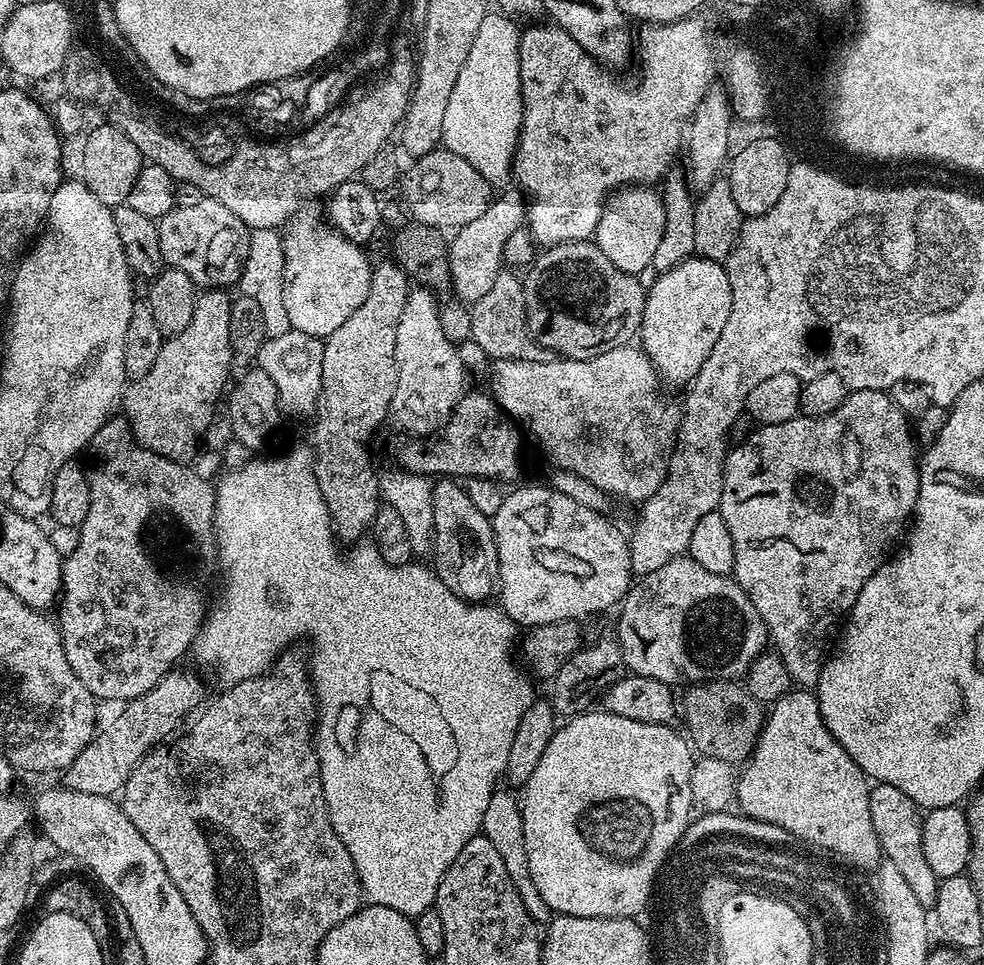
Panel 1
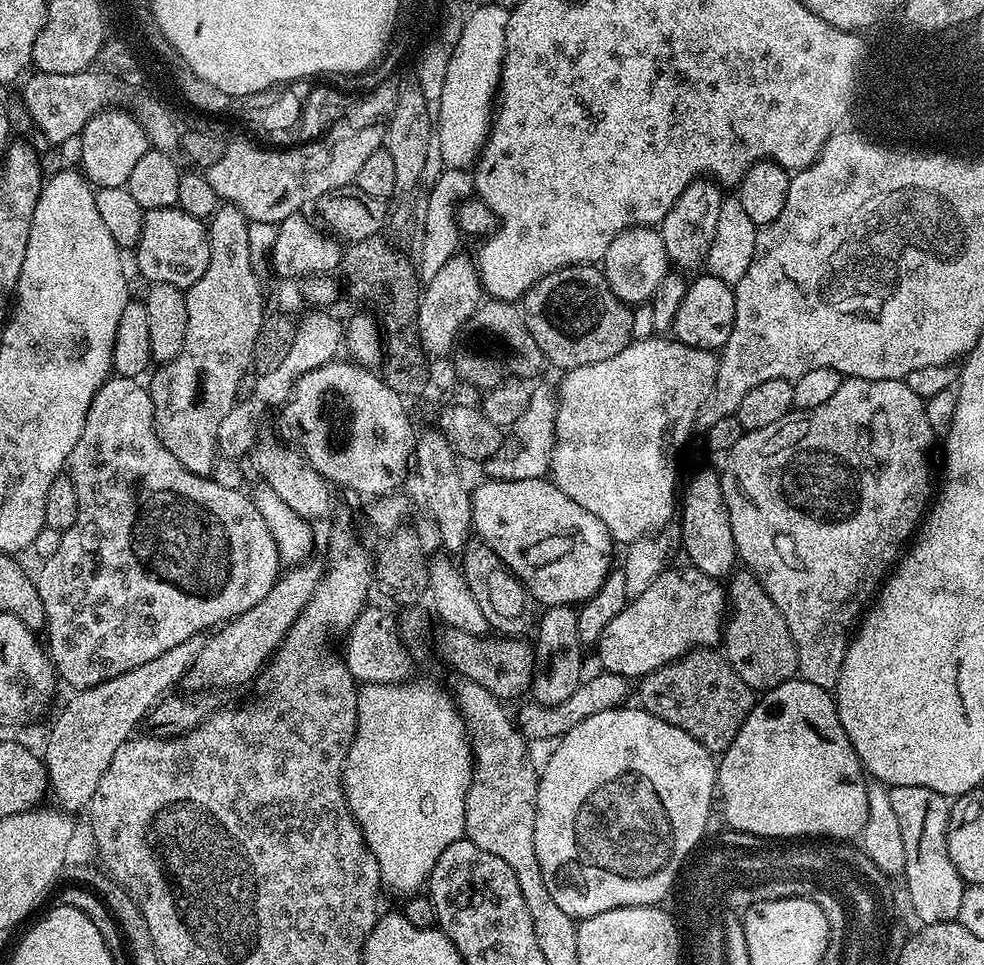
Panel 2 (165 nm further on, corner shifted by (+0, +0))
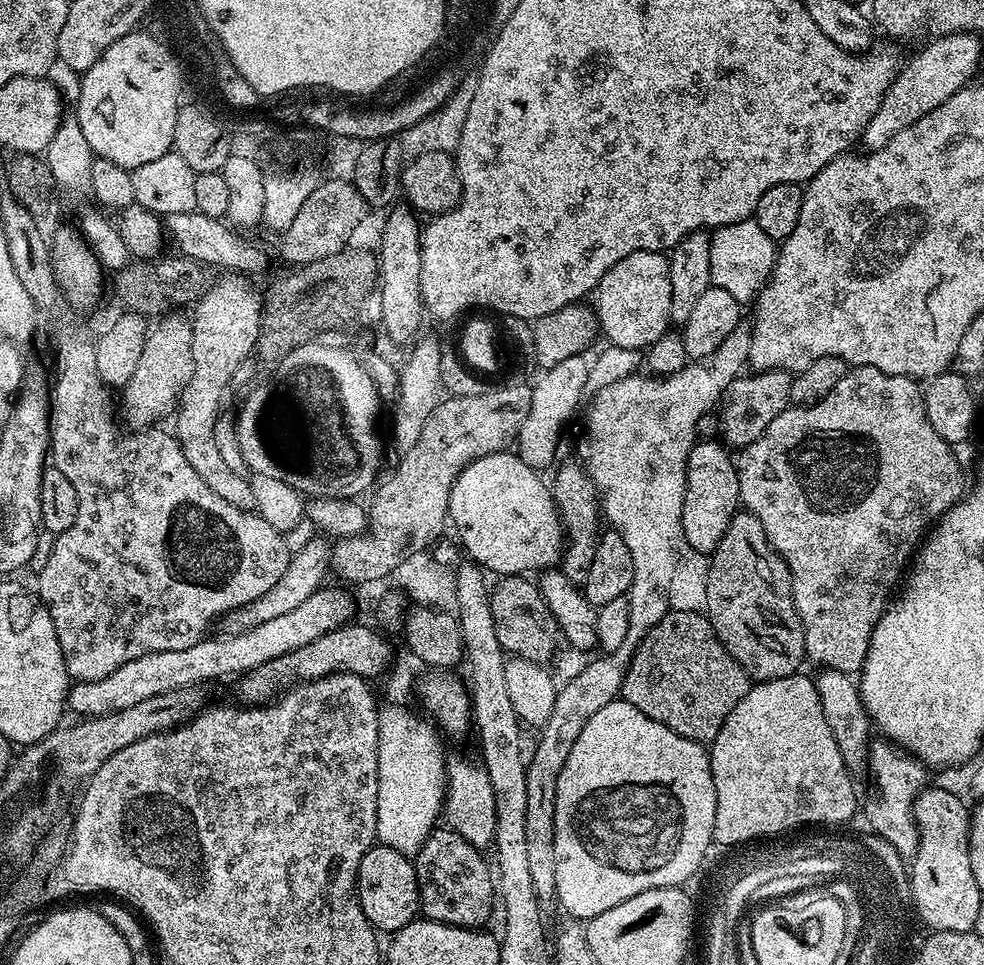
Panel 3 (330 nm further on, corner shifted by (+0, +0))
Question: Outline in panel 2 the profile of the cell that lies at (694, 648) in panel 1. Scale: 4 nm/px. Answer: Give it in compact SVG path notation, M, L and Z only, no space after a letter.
M684 566L681 572L665 570L660 572L642 594L629 599L618 618L610 618L606 630L594 645L599 667L605 672L613 672L625 678L642 678L671 660L678 660L694 648L712 648L719 645L726 619L726 588L717 577L707 576L697 568Z

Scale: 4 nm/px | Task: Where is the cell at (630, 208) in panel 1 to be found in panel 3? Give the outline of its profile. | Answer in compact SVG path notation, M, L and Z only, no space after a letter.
M635 252L615 264L596 287L594 311L599 331L614 347L647 350L669 331L671 321L669 257L662 252Z

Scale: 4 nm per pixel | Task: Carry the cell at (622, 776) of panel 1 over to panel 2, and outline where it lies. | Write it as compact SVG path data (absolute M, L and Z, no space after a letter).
M628 707L607 708L602 710L602 714L593 714L592 717L578 722L578 726L574 726L566 735L555 741L556 749L553 750L552 757L542 764L538 772L540 781L534 818L534 854L538 854L538 866L542 866L542 882L546 882L546 890L550 890L550 895L554 897L554 902L558 902L559 908L566 910L566 914L570 914L577 921L626 906L659 905L660 899L671 890L672 883L673 888L677 883L682 865L691 857L692 851L702 843L709 831L708 818L712 814L712 804L714 808L714 797L718 792L718 764L713 753L706 751L694 738L690 738L686 730L678 730L678 726L662 722L662 718L650 714L642 707Z

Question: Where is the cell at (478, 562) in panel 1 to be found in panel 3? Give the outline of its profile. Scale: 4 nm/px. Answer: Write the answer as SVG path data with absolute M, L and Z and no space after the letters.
M527 575L506 576L497 588L490 592L490 610L494 618L494 630L498 630L498 642L509 657L517 656L535 664L544 664L552 656L558 641L558 625L546 606L539 587L528 581Z

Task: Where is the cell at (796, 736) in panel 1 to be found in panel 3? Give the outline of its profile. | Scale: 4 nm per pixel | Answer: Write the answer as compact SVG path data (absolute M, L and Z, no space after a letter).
M804 675L753 683L738 706L730 710L726 722L722 722L722 730L710 741L716 795L712 835L716 844L721 840L744 840L744 836L756 836L760 832L776 832L776 828L788 828L796 824L796 820L820 820L824 826L831 826L855 814L853 777L842 762L838 742L834 742L834 734L830 734L830 725L826 723L826 714L822 714L816 681L811 675Z

